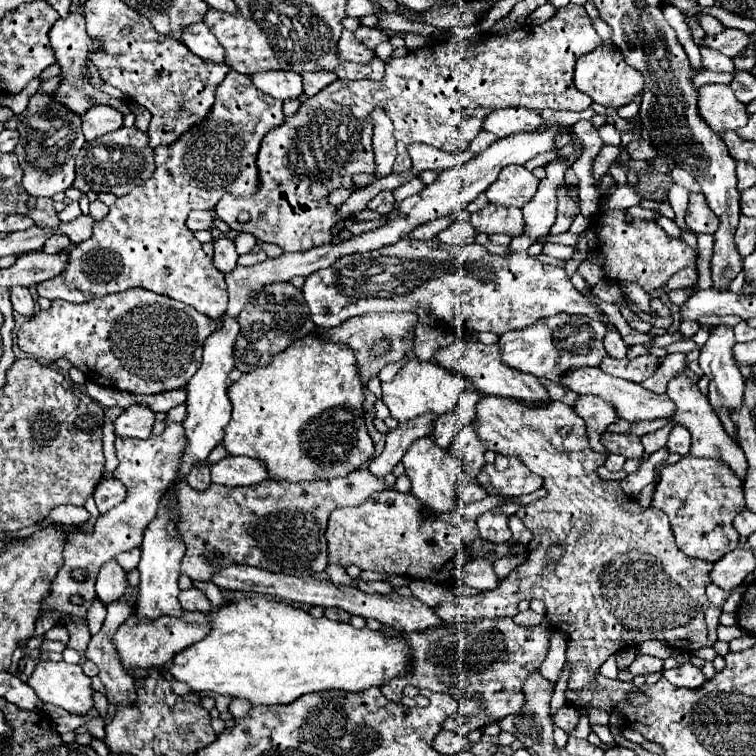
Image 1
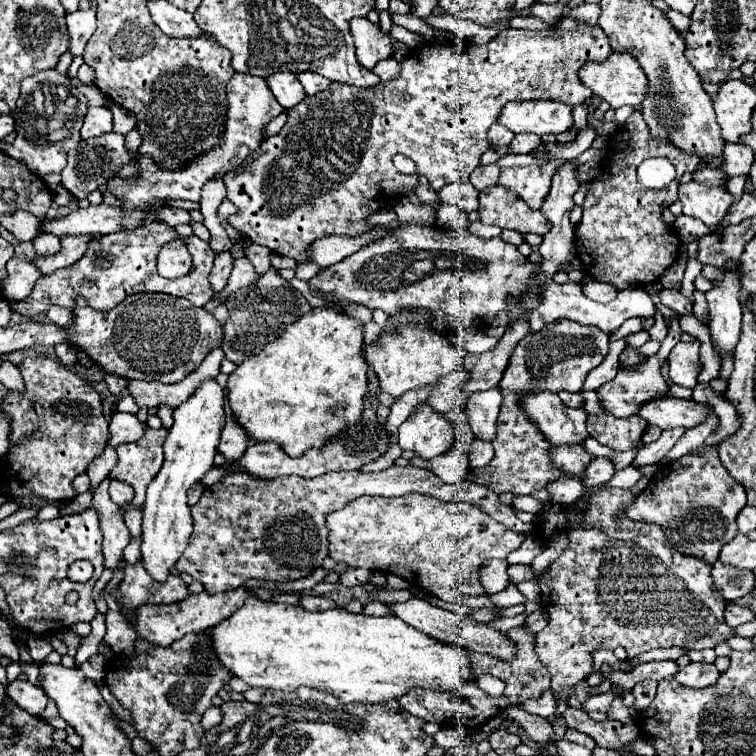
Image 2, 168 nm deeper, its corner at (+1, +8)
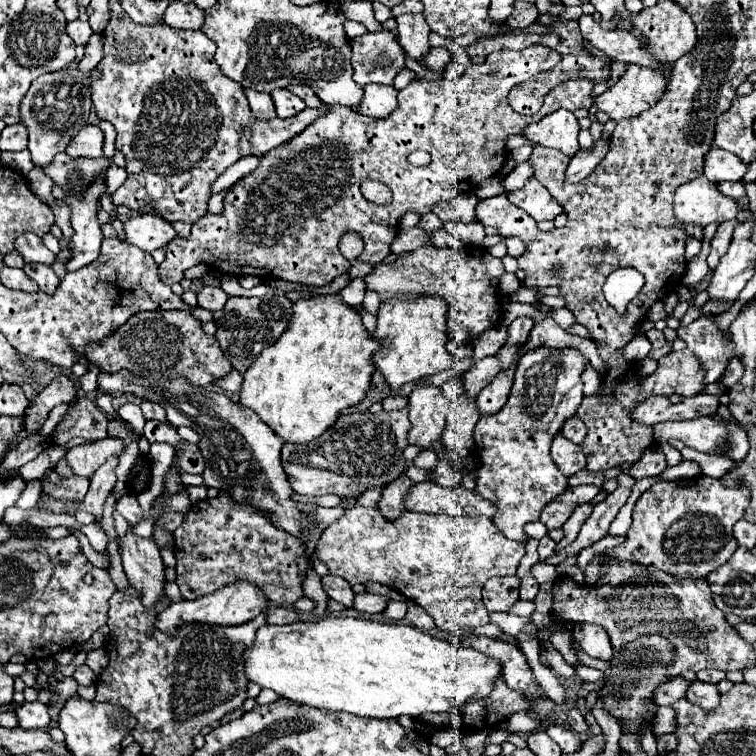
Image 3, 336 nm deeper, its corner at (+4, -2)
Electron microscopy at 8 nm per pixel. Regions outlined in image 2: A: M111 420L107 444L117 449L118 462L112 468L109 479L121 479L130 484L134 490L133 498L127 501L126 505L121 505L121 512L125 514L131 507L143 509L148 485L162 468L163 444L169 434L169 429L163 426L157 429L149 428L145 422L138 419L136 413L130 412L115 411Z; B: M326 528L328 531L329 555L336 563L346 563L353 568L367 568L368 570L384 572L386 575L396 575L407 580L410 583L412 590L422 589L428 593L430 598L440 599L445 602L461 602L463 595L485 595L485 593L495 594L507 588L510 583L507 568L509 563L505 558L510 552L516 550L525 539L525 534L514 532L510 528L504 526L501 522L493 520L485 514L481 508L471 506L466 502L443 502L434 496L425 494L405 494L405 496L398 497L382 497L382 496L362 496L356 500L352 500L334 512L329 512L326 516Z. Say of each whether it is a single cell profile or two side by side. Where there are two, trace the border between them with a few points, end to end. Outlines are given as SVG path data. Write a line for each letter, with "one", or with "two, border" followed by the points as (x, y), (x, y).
A: two, border (147, 427), (137, 439), (121, 442), (117, 448)
B: two, border (504, 559), (491, 557), (478, 569), (478, 583), (485, 592)

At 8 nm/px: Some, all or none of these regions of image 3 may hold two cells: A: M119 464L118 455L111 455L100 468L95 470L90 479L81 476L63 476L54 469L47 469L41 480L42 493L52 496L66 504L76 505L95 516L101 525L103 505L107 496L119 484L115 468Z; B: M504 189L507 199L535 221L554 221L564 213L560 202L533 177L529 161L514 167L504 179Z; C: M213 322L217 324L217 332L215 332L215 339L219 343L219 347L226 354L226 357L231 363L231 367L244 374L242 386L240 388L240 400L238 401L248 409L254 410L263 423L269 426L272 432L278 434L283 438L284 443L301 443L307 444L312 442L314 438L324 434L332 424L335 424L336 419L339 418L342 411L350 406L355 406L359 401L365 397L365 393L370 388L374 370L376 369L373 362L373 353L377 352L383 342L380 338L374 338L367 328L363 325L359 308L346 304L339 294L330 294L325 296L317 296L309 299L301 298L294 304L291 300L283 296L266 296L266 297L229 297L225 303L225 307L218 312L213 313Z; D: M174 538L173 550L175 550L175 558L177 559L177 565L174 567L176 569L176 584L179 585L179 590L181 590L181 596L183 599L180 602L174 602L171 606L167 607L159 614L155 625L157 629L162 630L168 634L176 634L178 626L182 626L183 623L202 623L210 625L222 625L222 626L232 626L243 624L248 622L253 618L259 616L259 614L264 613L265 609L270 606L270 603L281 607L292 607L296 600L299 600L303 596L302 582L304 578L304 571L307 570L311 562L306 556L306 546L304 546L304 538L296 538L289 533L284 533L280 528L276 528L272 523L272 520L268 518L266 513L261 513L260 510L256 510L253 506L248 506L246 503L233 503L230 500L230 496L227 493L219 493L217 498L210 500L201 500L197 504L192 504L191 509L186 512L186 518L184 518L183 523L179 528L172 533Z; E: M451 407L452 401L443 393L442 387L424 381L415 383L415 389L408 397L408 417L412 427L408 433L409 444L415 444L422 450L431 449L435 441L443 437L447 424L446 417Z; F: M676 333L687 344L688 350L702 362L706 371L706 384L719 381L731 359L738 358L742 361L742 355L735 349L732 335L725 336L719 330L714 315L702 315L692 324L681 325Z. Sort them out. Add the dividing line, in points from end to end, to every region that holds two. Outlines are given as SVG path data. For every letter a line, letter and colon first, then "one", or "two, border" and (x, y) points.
A: two, border (90, 479), (86, 493), (81, 506)
B: two, border (532, 177), (520, 188), (506, 194)
C: two, border (292, 303), (292, 313), (286, 328), (272, 344), (258, 354), (244, 375)
D: two, border (182, 600), (211, 593), (231, 581), (248, 580), (255, 583), (270, 602)
E: one
F: one

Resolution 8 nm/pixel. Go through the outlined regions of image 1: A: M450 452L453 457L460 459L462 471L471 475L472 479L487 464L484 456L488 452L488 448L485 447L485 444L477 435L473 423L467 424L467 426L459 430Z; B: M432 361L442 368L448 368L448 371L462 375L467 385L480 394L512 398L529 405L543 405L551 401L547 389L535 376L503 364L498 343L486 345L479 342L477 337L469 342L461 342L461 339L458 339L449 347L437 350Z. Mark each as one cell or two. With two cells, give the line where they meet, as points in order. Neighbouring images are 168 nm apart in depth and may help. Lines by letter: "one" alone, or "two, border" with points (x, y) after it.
A: one
B: one

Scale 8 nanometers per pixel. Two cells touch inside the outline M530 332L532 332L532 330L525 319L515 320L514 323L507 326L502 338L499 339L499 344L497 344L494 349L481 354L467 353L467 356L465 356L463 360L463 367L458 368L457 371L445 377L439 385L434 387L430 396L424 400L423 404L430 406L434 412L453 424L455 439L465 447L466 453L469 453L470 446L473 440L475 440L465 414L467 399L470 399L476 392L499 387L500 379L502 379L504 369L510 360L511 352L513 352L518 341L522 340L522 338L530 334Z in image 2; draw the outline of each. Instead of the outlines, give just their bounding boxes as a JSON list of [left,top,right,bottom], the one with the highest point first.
[[461,319,532,399],[423,368,475,453]]

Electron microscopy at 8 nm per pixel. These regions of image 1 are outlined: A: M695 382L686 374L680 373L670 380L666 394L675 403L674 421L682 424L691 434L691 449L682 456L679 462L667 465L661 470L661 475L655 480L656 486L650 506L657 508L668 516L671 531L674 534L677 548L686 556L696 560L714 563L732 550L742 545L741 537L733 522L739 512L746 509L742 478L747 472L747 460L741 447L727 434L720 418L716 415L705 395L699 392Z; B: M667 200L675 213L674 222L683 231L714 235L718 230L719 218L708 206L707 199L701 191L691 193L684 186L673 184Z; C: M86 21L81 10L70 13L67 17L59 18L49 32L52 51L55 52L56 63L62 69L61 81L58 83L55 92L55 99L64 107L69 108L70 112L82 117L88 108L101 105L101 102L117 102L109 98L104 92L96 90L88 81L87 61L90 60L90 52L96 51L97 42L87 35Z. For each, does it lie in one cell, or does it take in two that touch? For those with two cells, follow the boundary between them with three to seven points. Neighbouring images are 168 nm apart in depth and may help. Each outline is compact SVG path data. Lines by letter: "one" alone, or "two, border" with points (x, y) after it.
A: two, border (688, 454), (699, 457), (714, 456), (720, 458), (741, 479)
B: two, border (690, 192), (687, 197), (684, 222), (692, 230)
C: one

